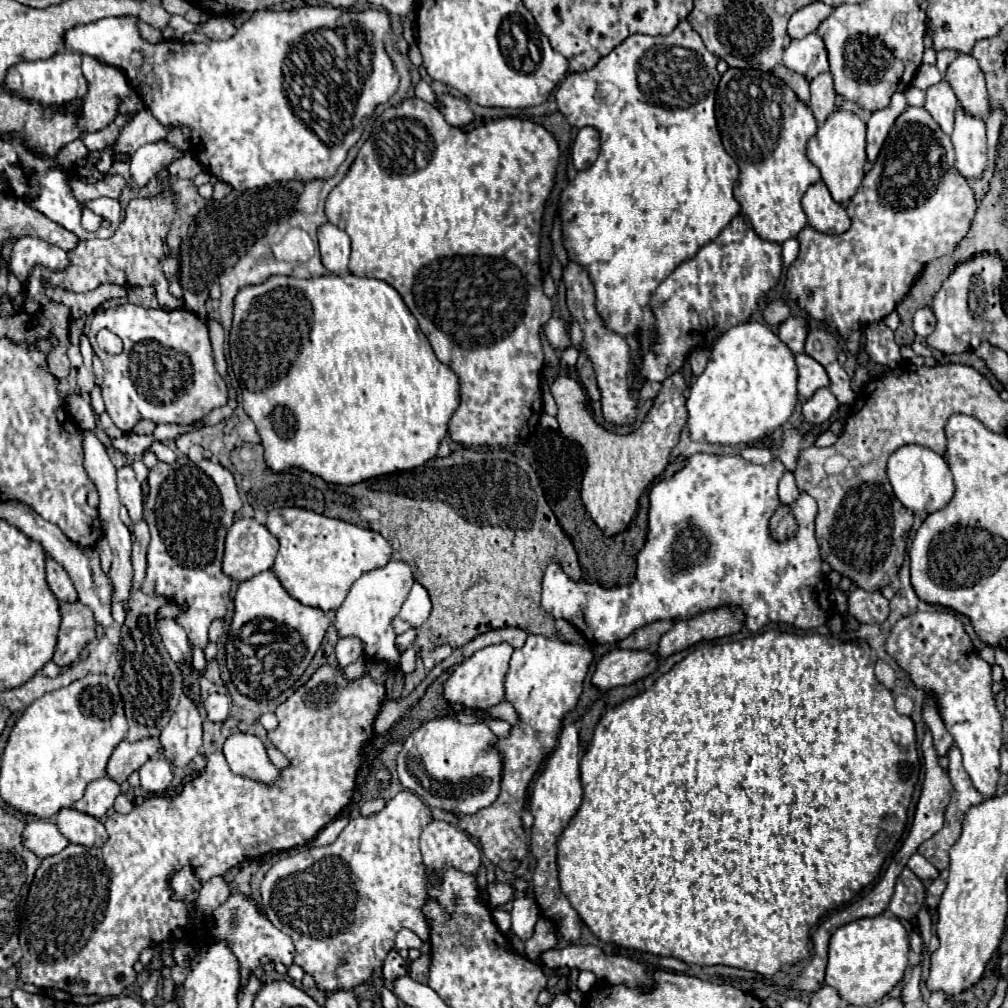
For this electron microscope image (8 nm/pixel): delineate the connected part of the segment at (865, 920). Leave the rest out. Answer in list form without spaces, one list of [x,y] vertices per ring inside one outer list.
[[[862,917],[860,921],[842,925],[832,935],[828,953],[826,985],[838,989],[840,997],[848,1003],[864,1007],[880,1001],[904,977],[904,971],[910,967],[910,937],[898,917]]]

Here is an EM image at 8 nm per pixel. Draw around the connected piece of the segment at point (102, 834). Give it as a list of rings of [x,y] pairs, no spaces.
[[[70,807],[68,809],[62,809],[58,813],[56,825],[58,825],[60,833],[70,843],[76,843],[76,845],[100,847],[108,839],[102,821],[94,819],[92,815],[86,815],[86,813],[80,813],[76,809],[70,809]]]

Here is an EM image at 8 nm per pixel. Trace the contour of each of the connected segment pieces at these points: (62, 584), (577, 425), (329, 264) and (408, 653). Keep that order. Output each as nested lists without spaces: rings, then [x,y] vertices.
[[[46,557],[46,581],[48,581],[52,593],[56,595],[56,599],[70,601],[70,603],[78,599],[76,587],[72,583],[72,579],[68,577],[66,569],[52,557]]]
[[[558,377],[552,383],[552,397],[558,405],[558,423],[560,423],[560,433],[584,449],[586,455],[586,471],[582,477],[582,487],[580,487],[580,497],[582,503],[592,517],[592,521],[602,529],[606,537],[612,537],[628,527],[632,521],[638,499],[646,491],[646,487],[652,483],[654,477],[658,477],[666,465],[672,447],[678,443],[680,431],[686,425],[686,413],[682,407],[682,391],[676,389],[674,381],[666,381],[666,415],[672,417],[646,417],[644,423],[628,435],[616,435],[612,431],[602,429],[600,425],[594,423],[592,415],[586,411],[586,397],[578,381],[570,377]]]
[[[332,223],[318,227],[318,249],[322,257],[322,265],[334,273],[348,273],[348,257],[350,257],[350,237]]]
[[[410,647],[410,649],[406,649],[406,651],[402,653],[402,657],[400,657],[400,667],[402,667],[404,673],[414,671],[414,657],[416,657],[414,647]]]

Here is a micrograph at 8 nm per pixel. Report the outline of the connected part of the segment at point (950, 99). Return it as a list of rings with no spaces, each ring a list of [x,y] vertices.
[[[940,81],[938,85],[930,87],[926,91],[926,105],[924,109],[932,115],[932,119],[940,125],[940,129],[950,135],[954,127],[954,111],[958,107],[958,99],[952,91],[952,87],[946,81]]]

